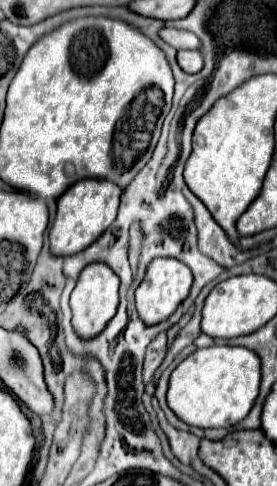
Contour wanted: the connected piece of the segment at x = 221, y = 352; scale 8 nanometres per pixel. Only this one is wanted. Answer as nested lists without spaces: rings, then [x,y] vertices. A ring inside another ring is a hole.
[[[214,345],[206,349],[196,349],[188,355],[170,375],[166,401],[176,417],[194,427],[232,427],[242,421],[260,387],[260,363],[258,357],[246,347]]]

